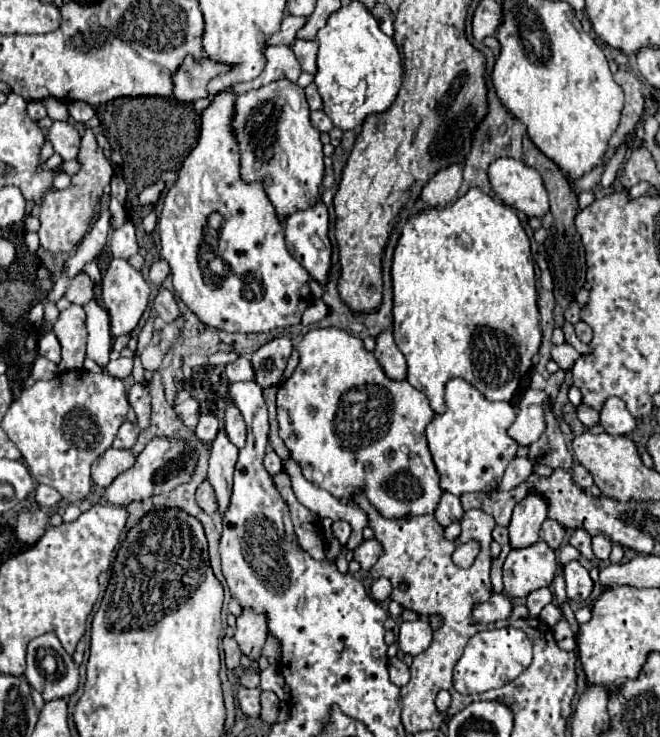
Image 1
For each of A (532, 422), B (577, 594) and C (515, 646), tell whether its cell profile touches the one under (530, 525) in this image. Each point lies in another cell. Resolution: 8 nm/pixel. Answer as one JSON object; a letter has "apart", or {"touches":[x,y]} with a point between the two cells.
{"A":"apart","B":"apart","C":"apart"}

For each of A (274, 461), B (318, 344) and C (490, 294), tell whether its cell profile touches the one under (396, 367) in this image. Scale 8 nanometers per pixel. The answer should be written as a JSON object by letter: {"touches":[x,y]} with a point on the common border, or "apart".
{"A":"apart","B":{"touches":[383,370]},"C":{"touches":[401,352]}}

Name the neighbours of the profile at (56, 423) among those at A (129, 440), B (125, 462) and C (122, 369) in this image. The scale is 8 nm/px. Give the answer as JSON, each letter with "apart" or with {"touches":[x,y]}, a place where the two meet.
{"A":{"touches":[116,432]},"B":{"touches":[92,464]},"C":{"touches":[113,376]}}

